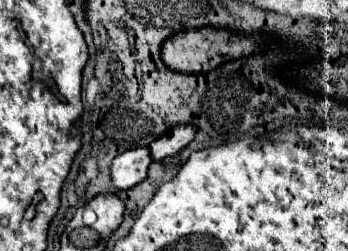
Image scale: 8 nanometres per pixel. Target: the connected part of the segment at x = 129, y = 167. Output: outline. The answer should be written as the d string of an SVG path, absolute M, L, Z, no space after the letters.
M132 148L128 152L122 152L120 156L116 156L116 160L112 162L112 168L110 168L114 186L120 190L128 190L128 188L136 186L138 182L142 182L146 178L150 162L152 162L152 158L150 158L148 148Z

